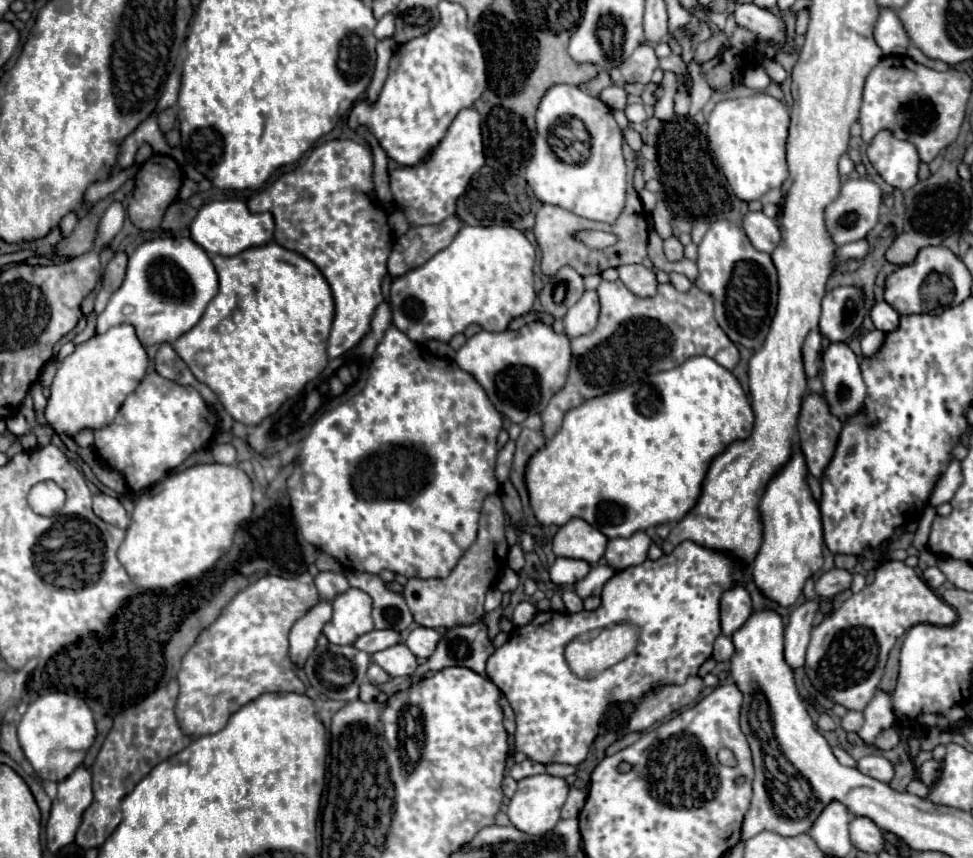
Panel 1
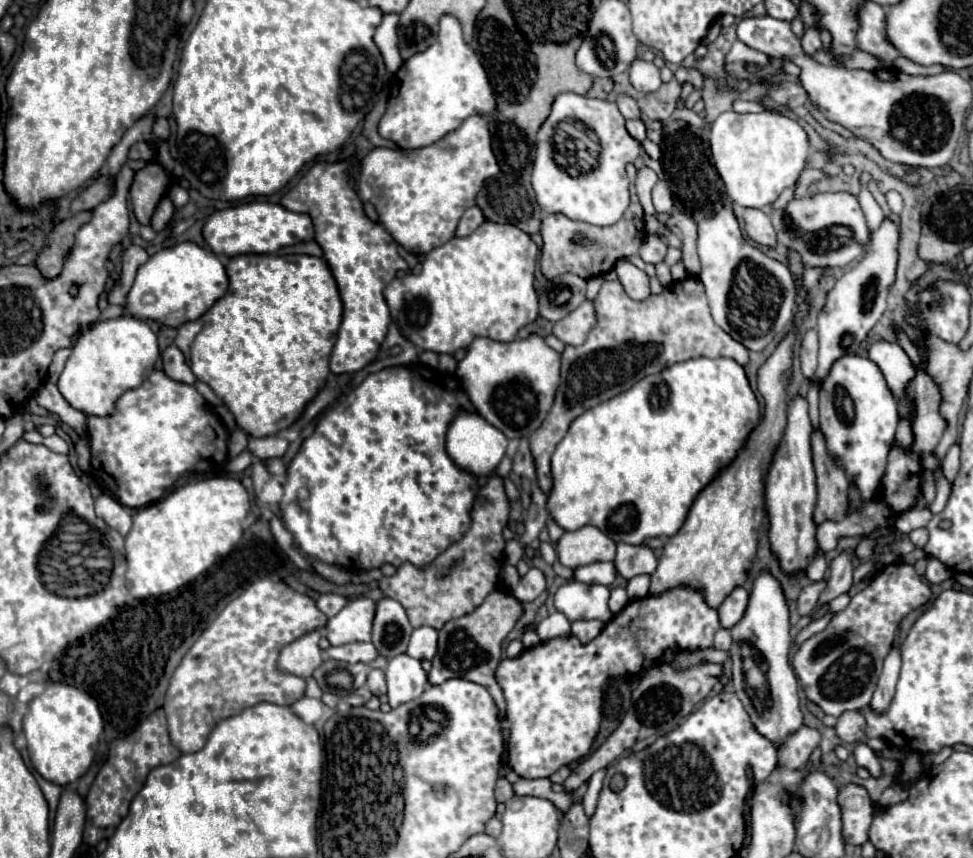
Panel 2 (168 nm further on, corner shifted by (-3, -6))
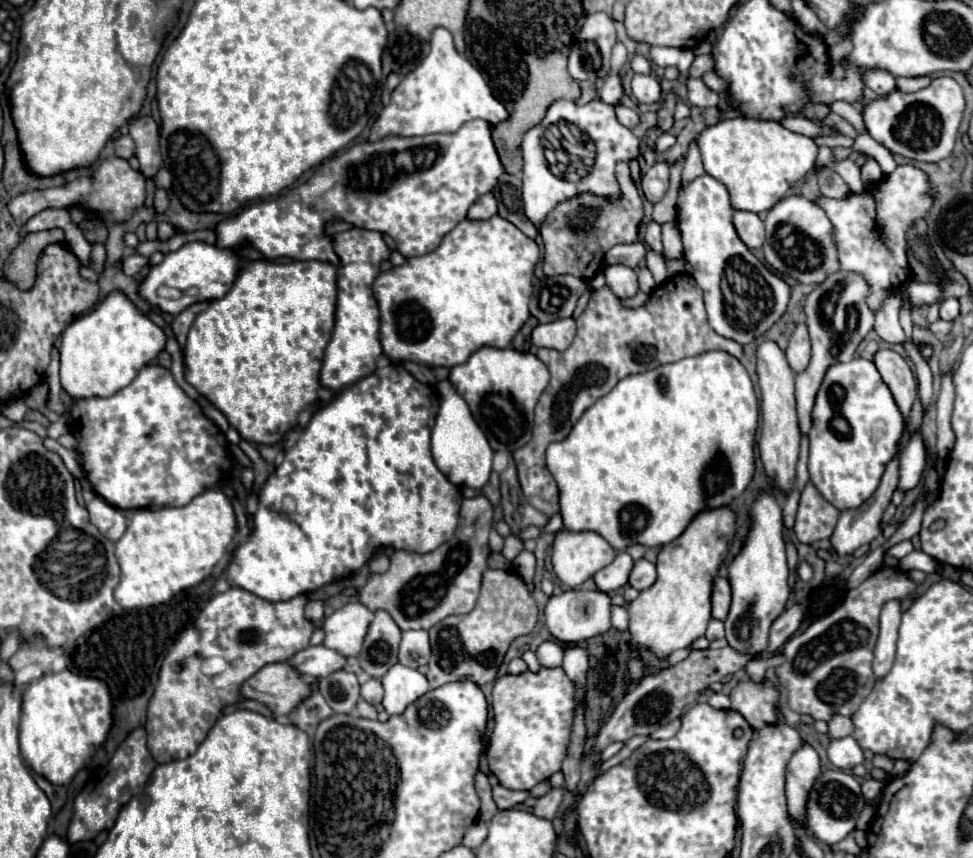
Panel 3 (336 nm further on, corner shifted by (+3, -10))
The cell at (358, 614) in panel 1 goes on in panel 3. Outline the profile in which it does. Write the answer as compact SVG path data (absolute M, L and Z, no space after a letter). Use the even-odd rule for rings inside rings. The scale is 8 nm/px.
M359 601L347 603L329 617L325 617L323 645L339 651L345 657L353 657L361 651L371 621L373 621L373 613L363 603Z

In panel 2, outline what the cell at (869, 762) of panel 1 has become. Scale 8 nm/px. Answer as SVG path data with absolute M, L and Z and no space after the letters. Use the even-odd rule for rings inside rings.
M857 743L855 749L853 749L853 757L855 757L855 763L859 767L865 767L871 771L873 777L879 777L881 775L881 765L879 765L879 759L877 755L873 753L873 749L867 745L867 743Z

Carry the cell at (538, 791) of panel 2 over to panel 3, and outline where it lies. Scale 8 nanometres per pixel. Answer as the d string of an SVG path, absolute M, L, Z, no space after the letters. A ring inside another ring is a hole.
M501 785L493 787L493 799L495 799L499 809L513 809L513 807L521 805L527 797L529 797L527 791L511 791L511 789L505 789Z

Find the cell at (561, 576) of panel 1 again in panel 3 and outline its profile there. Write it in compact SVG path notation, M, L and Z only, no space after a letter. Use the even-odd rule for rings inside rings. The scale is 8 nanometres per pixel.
M619 553L613 559L613 563L609 563L609 567L603 567L601 571L597 571L597 575L593 575L593 581L605 593L615 591L615 589L627 585L631 567L633 567L633 559L627 553Z

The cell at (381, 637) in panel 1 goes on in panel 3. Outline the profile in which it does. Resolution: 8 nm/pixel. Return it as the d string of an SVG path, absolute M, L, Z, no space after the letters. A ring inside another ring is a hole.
M309 645L291 657L291 665L301 675L311 675L315 679L327 677L343 669L345 663L347 659L343 655L337 655L337 651L329 651L325 645L317 645L317 647Z

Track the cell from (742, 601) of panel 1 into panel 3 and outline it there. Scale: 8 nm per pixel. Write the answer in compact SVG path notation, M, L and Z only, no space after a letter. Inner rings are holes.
M715 577L715 581L713 581L713 597L711 597L713 619L725 621L727 615L729 615L729 603L731 603L729 581L725 577Z

